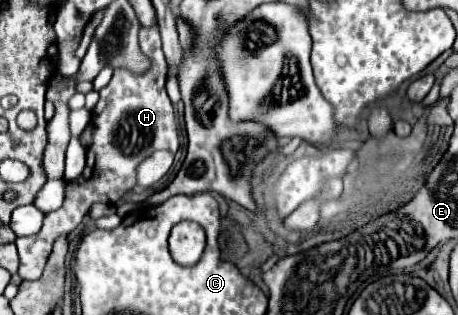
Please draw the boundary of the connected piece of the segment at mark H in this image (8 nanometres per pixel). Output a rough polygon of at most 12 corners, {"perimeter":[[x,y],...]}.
{"perimeter":[[158,26],[150,68],[116,68],[92,110],[82,178],[38,234],[16,238],[22,280],[92,204],[118,204],[156,150],[178,150]]}

